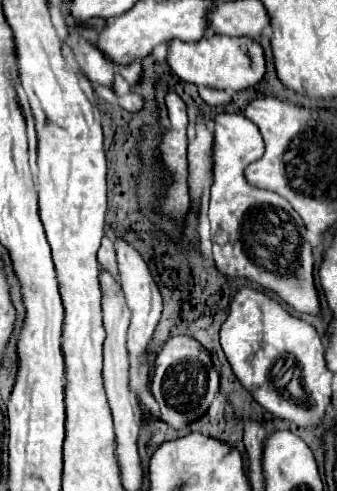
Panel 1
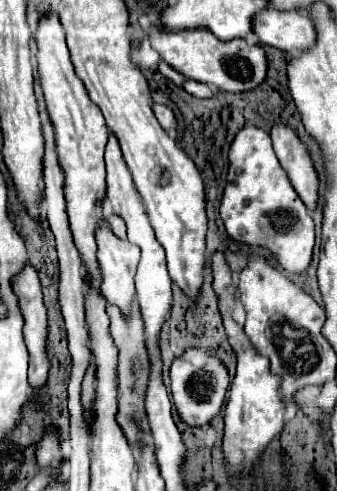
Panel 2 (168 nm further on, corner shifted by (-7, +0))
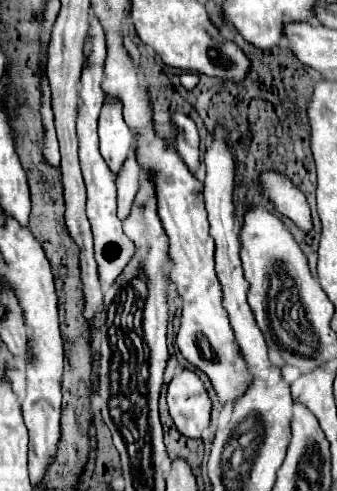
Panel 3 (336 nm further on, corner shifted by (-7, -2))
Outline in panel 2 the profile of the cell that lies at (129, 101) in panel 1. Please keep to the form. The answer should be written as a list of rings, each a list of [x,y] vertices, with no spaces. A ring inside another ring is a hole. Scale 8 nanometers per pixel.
[[[153,104],[153,112],[159,120],[159,124],[167,130],[167,132],[177,132],[177,116],[169,106],[161,106],[161,104]]]

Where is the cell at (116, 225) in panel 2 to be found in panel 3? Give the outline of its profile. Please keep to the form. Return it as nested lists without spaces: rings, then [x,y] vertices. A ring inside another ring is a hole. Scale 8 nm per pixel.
[[[131,148],[131,154],[127,158],[127,166],[123,170],[123,174],[117,178],[117,216],[121,220],[125,220],[131,212],[133,206],[133,198],[139,190],[139,166],[135,166],[135,154]]]

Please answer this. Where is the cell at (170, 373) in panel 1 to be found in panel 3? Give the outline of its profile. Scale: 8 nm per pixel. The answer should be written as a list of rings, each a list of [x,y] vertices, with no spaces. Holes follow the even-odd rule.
[[[183,370],[171,378],[167,406],[177,430],[187,438],[199,438],[209,426],[213,402],[203,380],[191,370]]]

